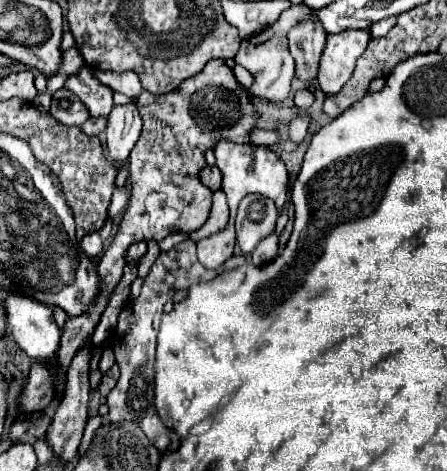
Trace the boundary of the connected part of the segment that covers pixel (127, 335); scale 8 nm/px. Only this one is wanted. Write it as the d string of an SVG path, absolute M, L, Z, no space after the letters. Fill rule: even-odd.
M184 240L178 244L178 248L172 248L168 252L160 252L156 262L152 264L148 276L144 278L140 296L132 298L130 304L126 304L118 316L118 324L114 328L112 338L112 350L116 356L116 364L120 366L120 380L116 388L108 394L108 418L110 422L122 422L122 420L134 420L140 426L150 426L146 432L152 438L154 446L160 450L160 454L174 450L172 436L174 432L162 424L158 418L156 406L154 406L154 354L156 354L156 334L160 326L162 306L174 296L176 290L188 288L192 284L198 284L202 280L212 280L218 272L204 268L196 258L196 244L192 240Z

